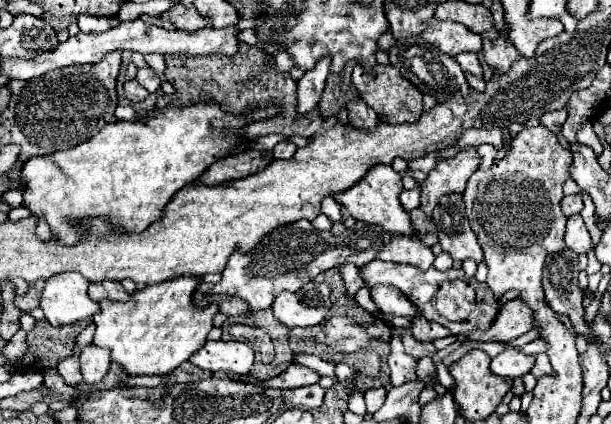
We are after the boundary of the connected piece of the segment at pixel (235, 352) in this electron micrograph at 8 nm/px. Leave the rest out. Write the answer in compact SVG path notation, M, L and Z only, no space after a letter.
M207 342L195 356L191 356L191 364L201 370L229 370L237 374L247 374L253 368L253 350L245 342Z

